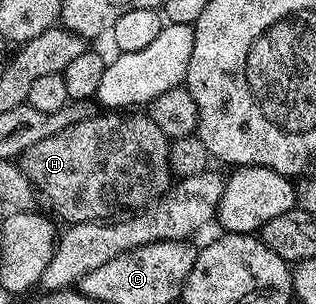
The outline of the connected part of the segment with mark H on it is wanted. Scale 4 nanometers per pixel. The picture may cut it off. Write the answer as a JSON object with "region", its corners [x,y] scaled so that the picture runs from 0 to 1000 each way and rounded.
{"region":[[[332,362],[263,401],[237,401],[237,414],[212,414],[212,428],[187,428],[161,454],[136,454],[136,467],[111,467],[111,480],[79,497],[73,549],[108,618],[139,655],[142,645],[155,655],[209,740],[345,730],[386,704],[468,688],[535,628],[551,589],[535,553],[538,470],[465,375],[434,362]]]}

